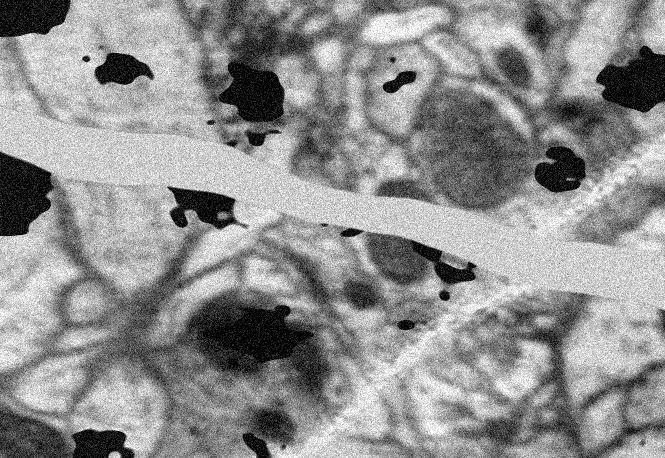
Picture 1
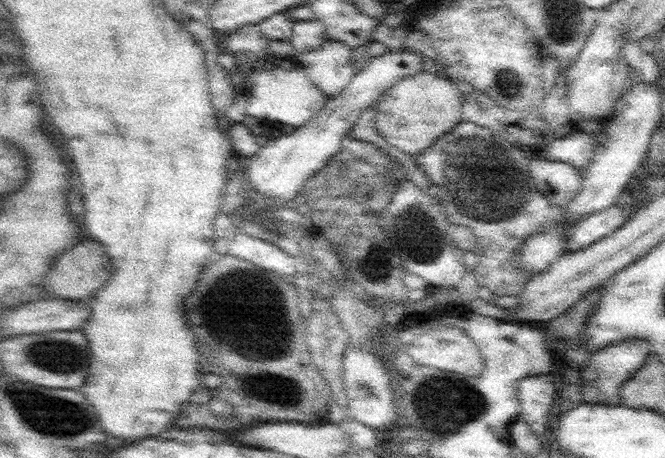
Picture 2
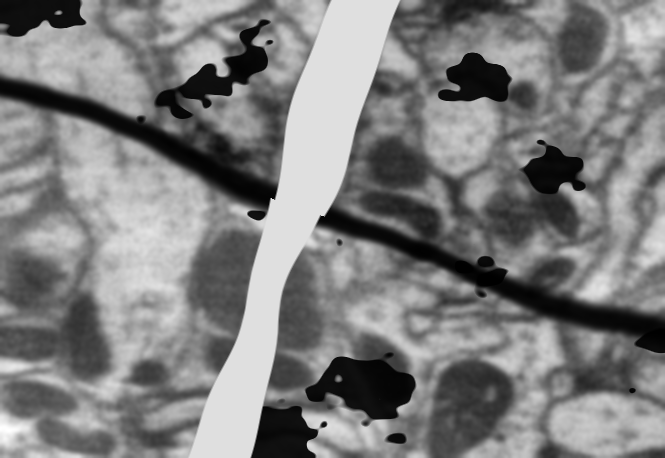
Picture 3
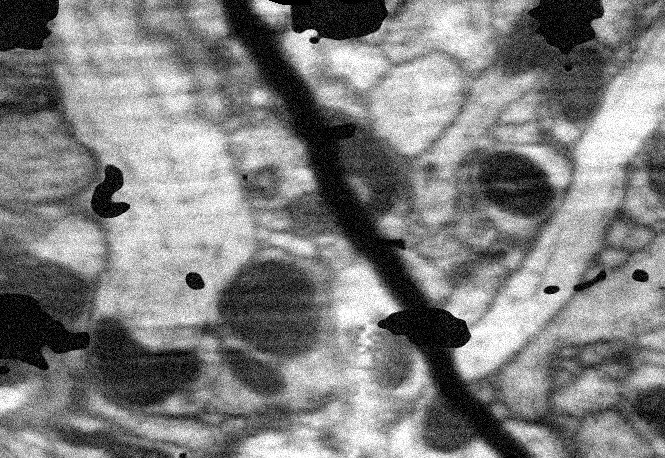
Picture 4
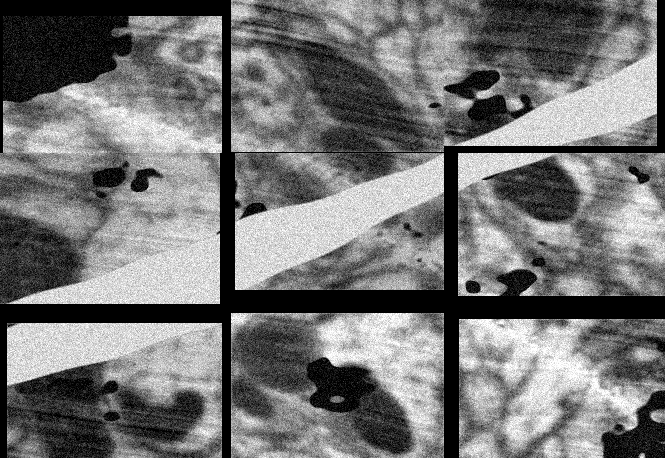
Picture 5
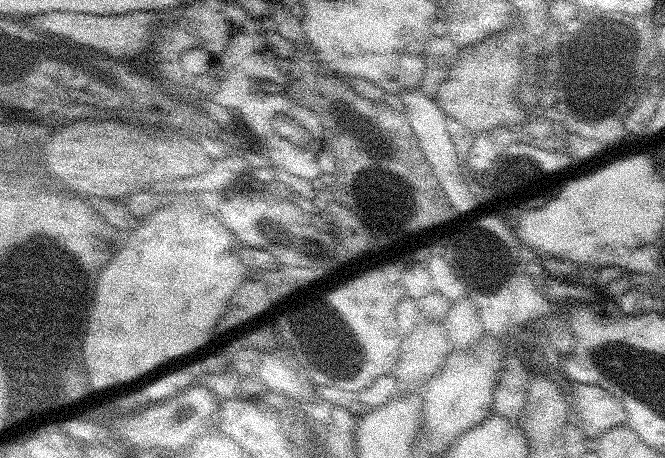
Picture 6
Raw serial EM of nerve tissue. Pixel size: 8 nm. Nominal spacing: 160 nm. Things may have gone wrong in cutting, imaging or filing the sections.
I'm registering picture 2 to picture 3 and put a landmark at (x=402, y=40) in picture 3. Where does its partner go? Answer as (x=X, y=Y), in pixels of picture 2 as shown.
(x=379, y=19)

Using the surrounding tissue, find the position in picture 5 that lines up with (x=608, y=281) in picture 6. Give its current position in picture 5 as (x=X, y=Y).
(x=628, y=329)

